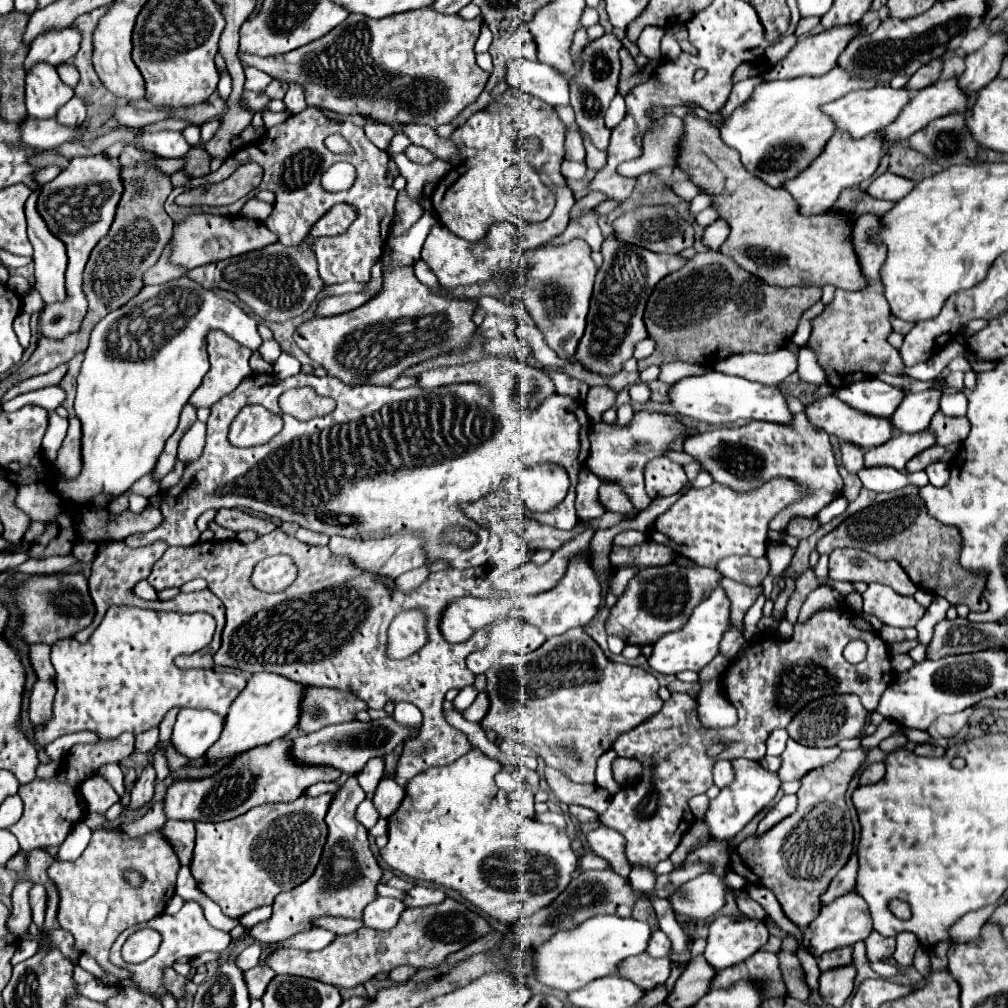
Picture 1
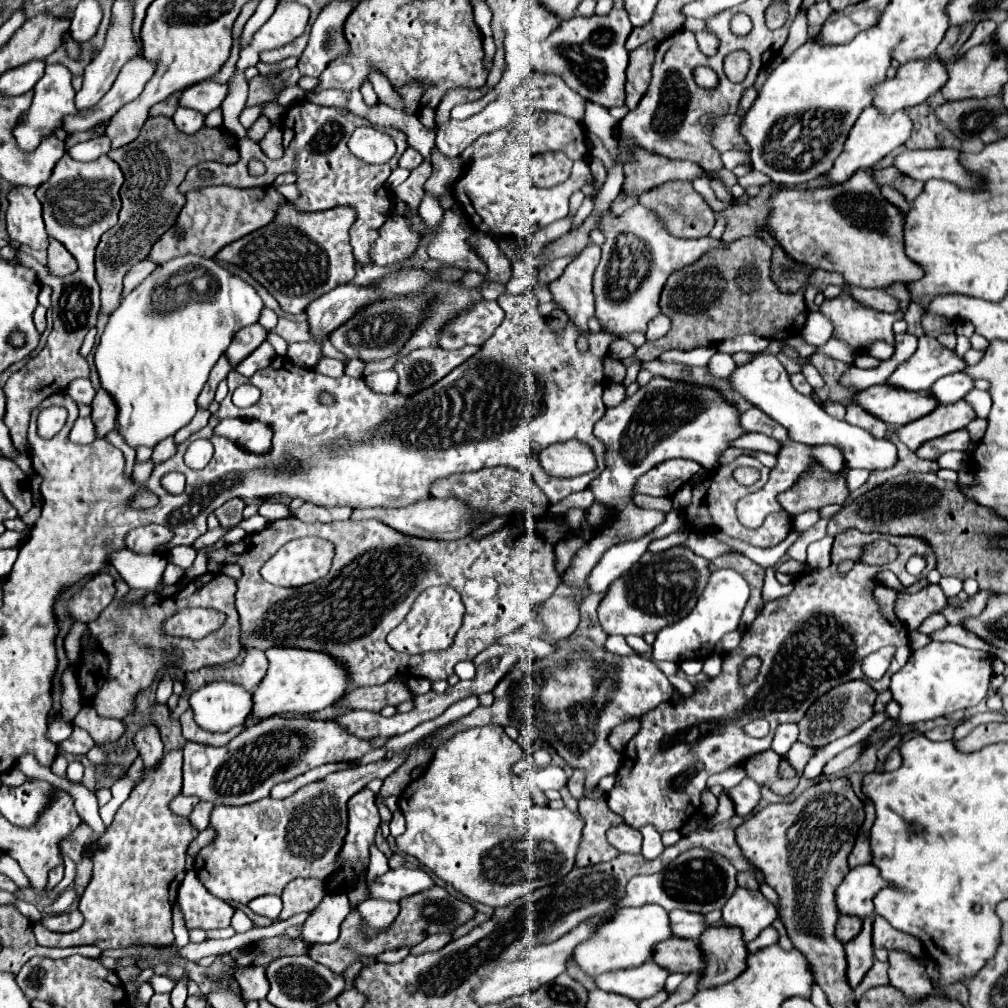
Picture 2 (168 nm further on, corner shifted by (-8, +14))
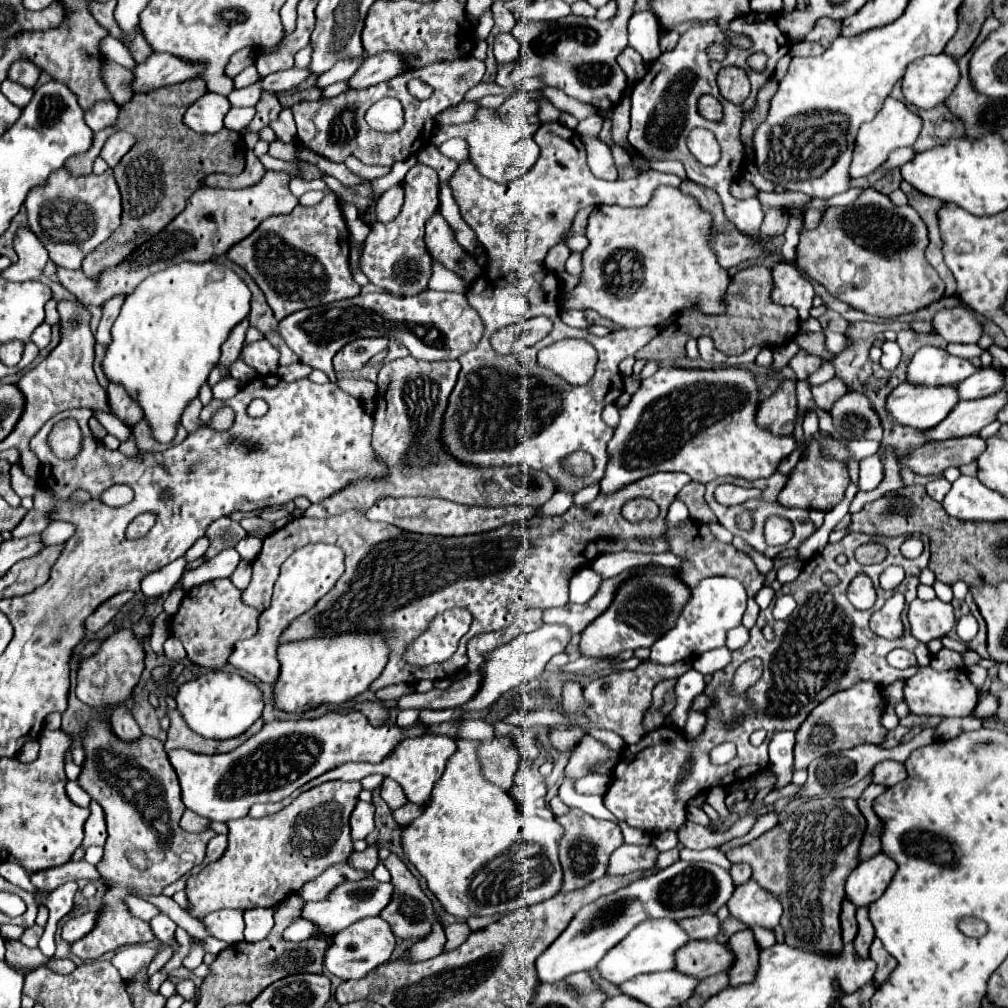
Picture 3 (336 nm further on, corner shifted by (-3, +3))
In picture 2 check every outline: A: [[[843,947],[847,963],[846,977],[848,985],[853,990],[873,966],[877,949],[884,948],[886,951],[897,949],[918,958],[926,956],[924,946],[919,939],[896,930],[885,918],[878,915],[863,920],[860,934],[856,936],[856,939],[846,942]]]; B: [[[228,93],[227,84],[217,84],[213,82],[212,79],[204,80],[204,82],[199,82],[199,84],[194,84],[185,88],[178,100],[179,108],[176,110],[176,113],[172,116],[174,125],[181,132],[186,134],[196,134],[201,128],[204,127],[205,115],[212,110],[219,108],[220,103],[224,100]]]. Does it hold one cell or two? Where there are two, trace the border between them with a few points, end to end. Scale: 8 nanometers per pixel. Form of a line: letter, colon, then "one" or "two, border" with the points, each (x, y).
A: two, border (872, 918), (871, 943), (874, 951)
B: two, border (179, 107), (187, 106), (194, 108), (204, 115)

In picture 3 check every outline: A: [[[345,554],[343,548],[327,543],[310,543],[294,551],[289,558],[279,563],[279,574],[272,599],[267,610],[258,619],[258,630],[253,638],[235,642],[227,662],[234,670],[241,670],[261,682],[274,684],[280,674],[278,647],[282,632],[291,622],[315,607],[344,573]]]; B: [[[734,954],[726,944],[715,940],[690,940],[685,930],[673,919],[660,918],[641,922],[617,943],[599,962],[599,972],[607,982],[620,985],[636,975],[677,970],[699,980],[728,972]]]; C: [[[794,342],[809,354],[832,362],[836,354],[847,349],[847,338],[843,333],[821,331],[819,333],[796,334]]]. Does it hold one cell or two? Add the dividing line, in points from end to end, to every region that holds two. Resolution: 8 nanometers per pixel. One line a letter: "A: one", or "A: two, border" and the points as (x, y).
A: one
B: two, border (690, 940), (675, 952), (675, 969)
C: two, border (825, 331), (825, 345), (835, 354)

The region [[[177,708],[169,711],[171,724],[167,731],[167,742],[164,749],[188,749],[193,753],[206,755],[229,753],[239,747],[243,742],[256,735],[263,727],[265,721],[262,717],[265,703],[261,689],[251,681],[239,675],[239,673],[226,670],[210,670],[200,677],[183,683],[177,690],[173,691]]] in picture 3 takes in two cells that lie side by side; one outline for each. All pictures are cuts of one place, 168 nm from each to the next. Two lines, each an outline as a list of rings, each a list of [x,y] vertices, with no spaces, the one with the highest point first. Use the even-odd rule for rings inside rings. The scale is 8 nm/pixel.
[[[210,670],[183,683],[173,691],[176,711],[180,711],[191,731],[212,740],[228,740],[242,735],[262,717],[265,703],[261,689],[239,673]]]
[[[174,710],[168,713],[171,724],[167,731],[167,742],[164,743],[166,751],[170,751],[170,749],[188,749],[193,753],[206,755],[229,753],[247,739],[250,739],[252,735],[256,735],[265,723],[263,718],[259,718],[245,733],[238,735],[238,737],[228,740],[212,740],[200,737],[200,735],[191,731],[183,720],[180,711]]]

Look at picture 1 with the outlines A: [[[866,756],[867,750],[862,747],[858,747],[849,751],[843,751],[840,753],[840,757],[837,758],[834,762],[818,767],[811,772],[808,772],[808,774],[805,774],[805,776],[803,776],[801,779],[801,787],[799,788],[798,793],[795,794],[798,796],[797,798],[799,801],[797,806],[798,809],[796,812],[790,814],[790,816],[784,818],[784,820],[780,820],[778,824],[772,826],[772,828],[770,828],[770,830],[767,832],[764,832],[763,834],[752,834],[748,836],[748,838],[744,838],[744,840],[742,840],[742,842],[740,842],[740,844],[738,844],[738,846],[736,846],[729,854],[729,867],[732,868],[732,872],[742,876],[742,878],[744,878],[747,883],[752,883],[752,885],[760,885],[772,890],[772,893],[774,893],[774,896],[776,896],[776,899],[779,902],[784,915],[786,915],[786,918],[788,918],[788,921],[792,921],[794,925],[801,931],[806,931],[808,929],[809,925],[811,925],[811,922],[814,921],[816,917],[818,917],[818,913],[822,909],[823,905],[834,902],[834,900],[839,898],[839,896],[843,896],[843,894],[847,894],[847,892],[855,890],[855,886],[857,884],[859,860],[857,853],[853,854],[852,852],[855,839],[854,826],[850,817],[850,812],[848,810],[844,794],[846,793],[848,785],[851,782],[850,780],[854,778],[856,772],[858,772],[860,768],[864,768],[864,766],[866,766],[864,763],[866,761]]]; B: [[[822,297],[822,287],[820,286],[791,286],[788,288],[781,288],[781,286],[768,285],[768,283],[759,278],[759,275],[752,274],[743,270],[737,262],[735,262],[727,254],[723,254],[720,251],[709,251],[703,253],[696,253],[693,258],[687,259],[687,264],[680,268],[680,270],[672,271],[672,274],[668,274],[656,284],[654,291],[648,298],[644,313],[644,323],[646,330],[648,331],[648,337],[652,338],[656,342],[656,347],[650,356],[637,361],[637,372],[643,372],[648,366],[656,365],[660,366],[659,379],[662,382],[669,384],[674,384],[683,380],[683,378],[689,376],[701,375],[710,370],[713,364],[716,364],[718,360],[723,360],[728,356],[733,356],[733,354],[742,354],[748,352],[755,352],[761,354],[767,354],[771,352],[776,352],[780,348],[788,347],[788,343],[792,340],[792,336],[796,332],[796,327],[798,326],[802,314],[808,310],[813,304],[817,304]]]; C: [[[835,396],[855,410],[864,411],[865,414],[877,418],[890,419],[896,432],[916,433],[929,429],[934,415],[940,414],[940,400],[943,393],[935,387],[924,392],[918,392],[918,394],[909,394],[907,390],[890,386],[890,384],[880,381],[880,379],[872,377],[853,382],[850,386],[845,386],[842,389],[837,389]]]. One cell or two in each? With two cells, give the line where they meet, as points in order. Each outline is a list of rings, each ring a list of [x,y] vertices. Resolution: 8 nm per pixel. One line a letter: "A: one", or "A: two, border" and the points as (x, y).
A: two, border (852, 853), (820, 897), (822, 905)
B: two, border (659, 365), (678, 360), (691, 364), (708, 364), (711, 366)
C: two, border (908, 392), (898, 405), (890, 418)

